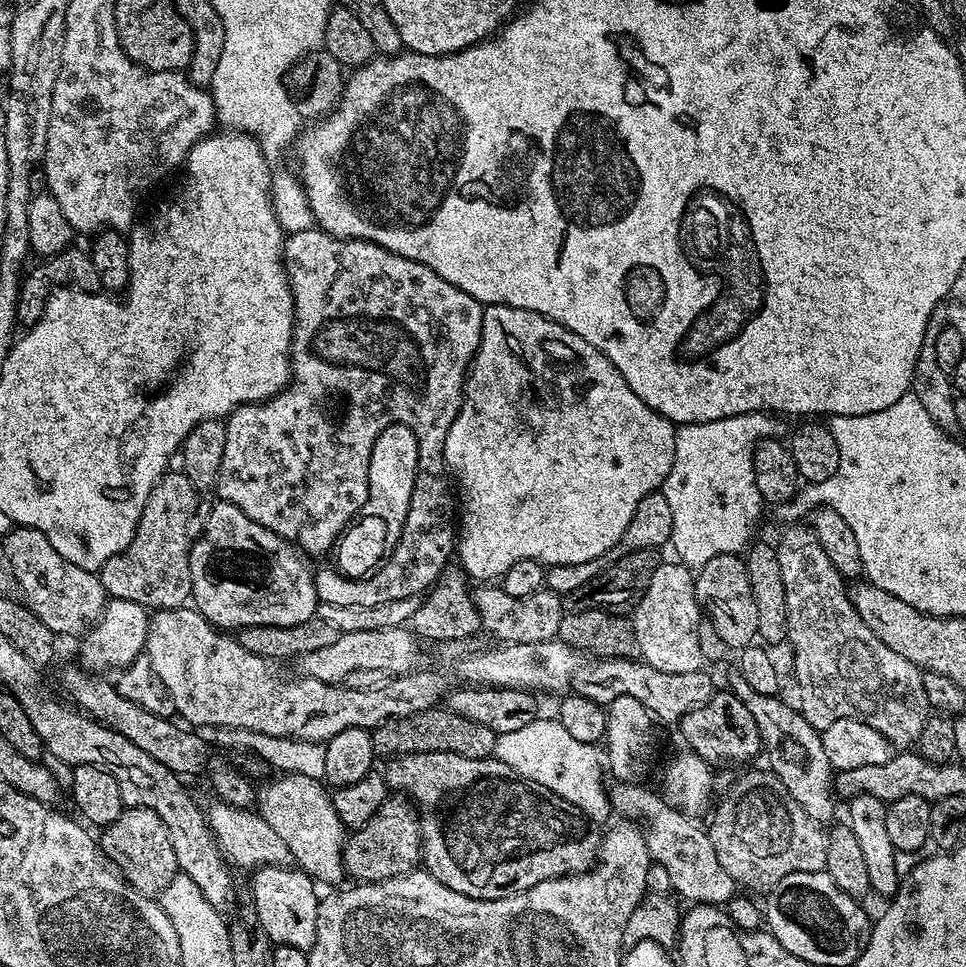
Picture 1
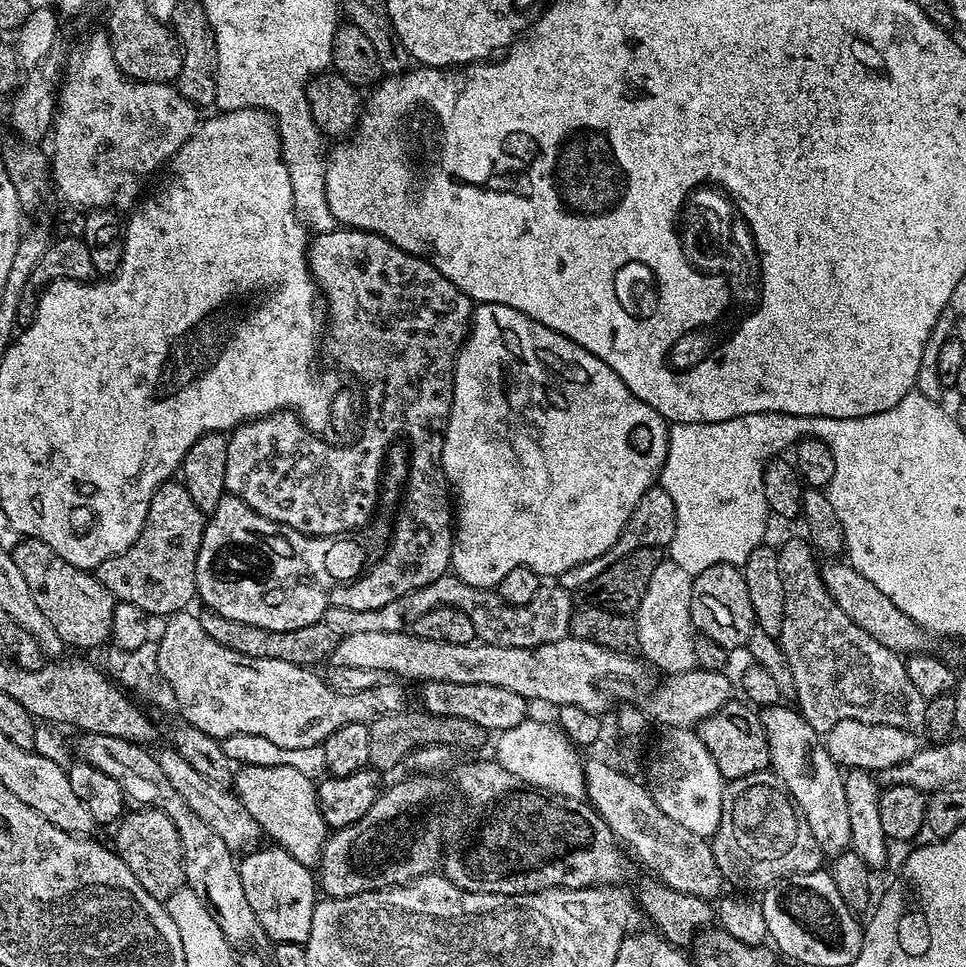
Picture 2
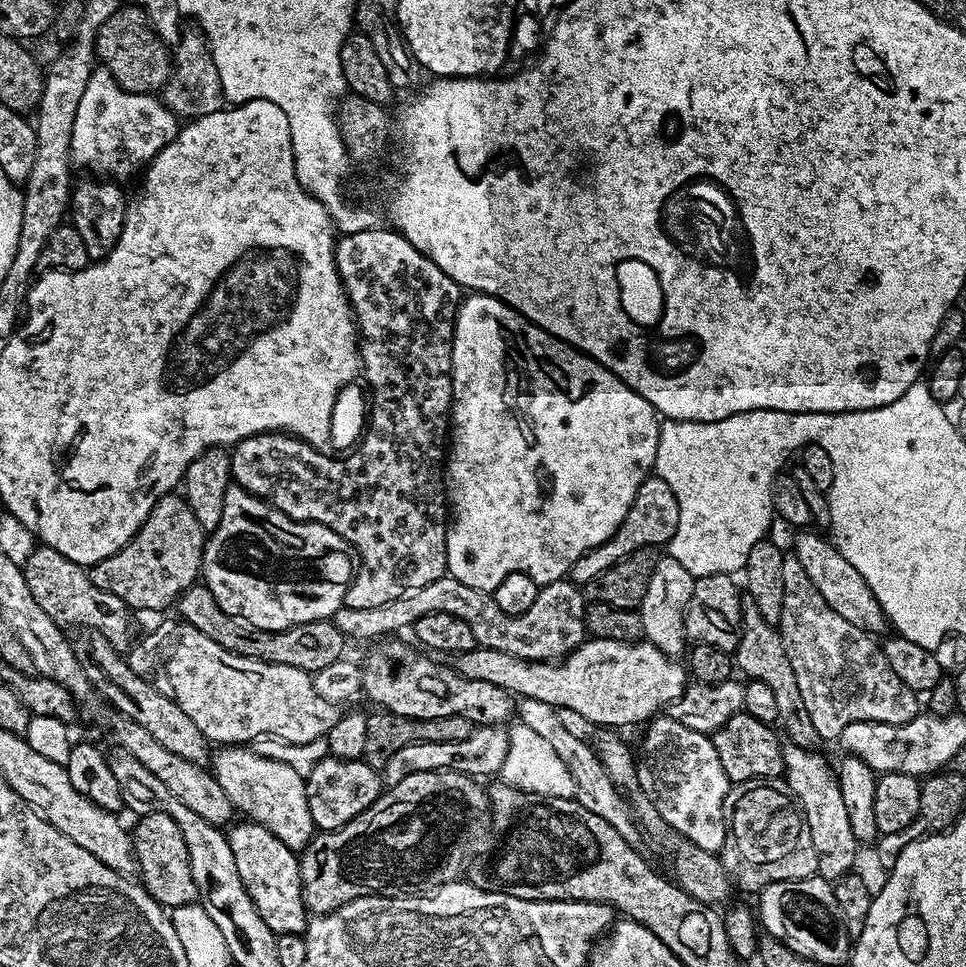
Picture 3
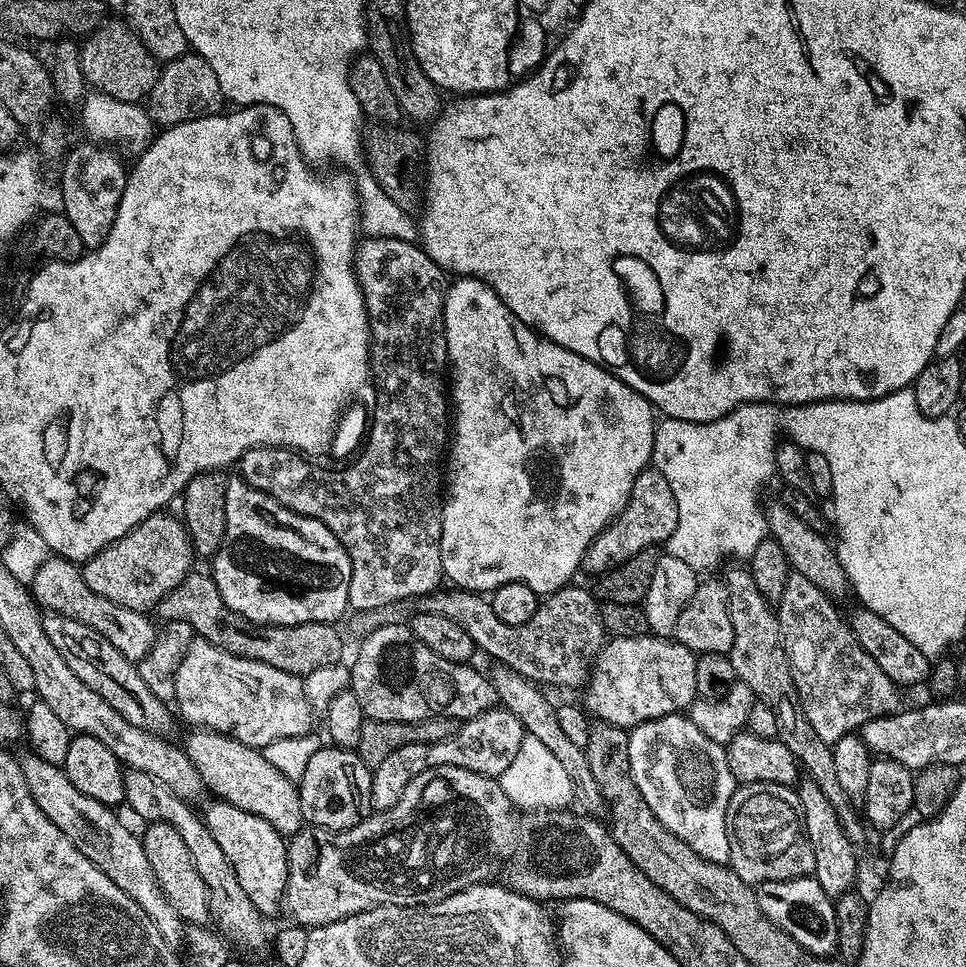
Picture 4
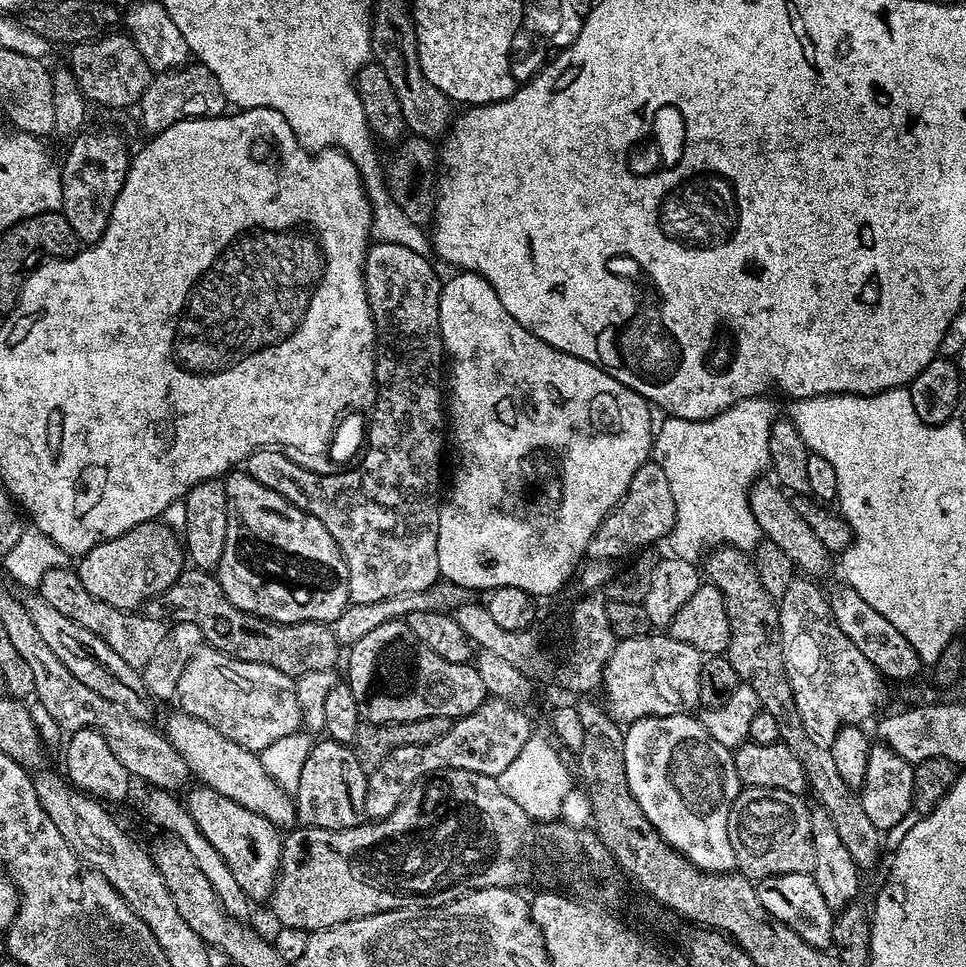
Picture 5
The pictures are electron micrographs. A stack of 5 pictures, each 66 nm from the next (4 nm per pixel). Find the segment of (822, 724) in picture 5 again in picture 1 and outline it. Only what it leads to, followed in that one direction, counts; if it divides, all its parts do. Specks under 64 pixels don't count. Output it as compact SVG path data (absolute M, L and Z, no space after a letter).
M804 522L793 523L791 526L785 527L784 529L786 529L785 532L781 534L780 541L775 541L774 547L778 554L778 566L782 566L782 586L786 586L786 618L788 619L787 643L789 645L793 644L792 668L796 671L796 688L800 691L800 704L798 703L798 710L804 715L806 722L810 722L810 726L814 726L817 730L822 730L822 706L824 706L822 702L824 702L824 694L826 694L826 692L846 692L848 700L850 700L864 716L868 716L868 718L866 718L866 726L878 730L878 734L885 736L889 744L898 746L898 743L900 743L904 737L907 738L908 743L915 743L916 739L922 734L922 726L926 726L926 722L930 715L926 690L923 689L924 672L919 668L915 668L906 658L902 658L902 654L894 654L894 650L890 650L890 646L886 646L886 642L882 642L878 638L878 634L874 634L874 630L870 630L870 626L866 626L866 622L862 622L862 618L858 618L858 610L854 610L849 589L846 587L846 580L840 575L838 570L834 568L830 559L826 558L826 553L822 550L822 545L815 536L815 530Z

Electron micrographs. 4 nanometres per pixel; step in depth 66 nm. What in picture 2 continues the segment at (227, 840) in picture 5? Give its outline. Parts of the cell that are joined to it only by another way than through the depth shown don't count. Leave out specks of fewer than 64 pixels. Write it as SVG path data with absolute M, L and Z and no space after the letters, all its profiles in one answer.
M264 847L249 851L238 864L242 890L246 890L246 902L250 902L250 910L254 910L254 918L258 918L269 941L307 945L310 922L314 922L314 906L318 899L317 877L309 865L298 862L298 858L291 856L284 848Z

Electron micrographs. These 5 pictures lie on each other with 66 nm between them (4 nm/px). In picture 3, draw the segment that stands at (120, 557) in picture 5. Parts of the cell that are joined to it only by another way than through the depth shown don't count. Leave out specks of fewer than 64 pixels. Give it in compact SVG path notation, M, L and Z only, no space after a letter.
M169 494L157 502L154 510L150 510L146 522L142 522L129 544L122 546L118 554L110 554L110 558L87 569L88 577L92 579L94 586L98 586L98 590L106 590L114 594L114 598L122 598L129 610L141 608L144 612L160 612L163 608L171 609L180 599L180 595L201 579L205 539L205 530L198 526L198 518L194 518L194 510L190 510L183 495Z

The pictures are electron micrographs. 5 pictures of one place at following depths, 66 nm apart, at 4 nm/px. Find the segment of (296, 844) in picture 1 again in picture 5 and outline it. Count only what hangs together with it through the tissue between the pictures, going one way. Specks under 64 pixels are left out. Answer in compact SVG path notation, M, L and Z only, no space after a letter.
M175 710L162 725L162 731L169 742L186 758L186 766L193 777L196 776L201 785L214 790L218 795L230 798L230 802L238 802L238 806L246 806L254 814L266 818L276 825L277 829L288 830L297 823L296 801L293 793L287 792L270 774L266 774L266 766L262 766L257 753L238 746L238 742L230 742L226 734L218 734L214 726L186 714L183 710Z

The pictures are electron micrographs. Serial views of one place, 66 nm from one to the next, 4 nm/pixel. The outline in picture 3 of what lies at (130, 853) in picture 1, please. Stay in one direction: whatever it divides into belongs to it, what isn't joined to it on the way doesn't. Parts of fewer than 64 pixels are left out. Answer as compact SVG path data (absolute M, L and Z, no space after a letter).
M152 812L149 816L139 817L135 822L136 829L133 827L130 835L142 887L168 910L197 903L196 883L190 870L190 854L186 850L186 838L182 838L182 830L178 830L178 822L161 812Z

